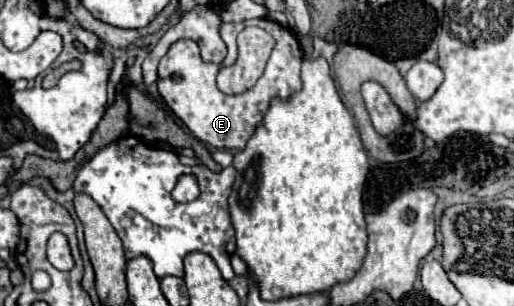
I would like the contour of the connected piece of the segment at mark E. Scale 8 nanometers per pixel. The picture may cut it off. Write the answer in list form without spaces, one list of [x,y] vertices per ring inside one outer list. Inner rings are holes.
[[[248,19],[238,25],[224,23],[220,27],[220,35],[228,47],[228,55],[222,63],[204,63],[198,55],[198,45],[190,39],[180,39],[180,41],[172,43],[168,53],[160,59],[156,83],[158,83],[158,93],[162,95],[166,105],[194,133],[194,137],[198,137],[200,141],[204,141],[216,149],[240,151],[242,147],[246,147],[250,135],[254,135],[258,123],[262,123],[266,111],[270,109],[270,101],[272,99],[290,99],[290,95],[294,95],[294,91],[302,89],[302,81],[300,81],[302,49],[300,49],[300,43],[296,41],[294,33],[290,29],[278,25],[272,19]],[[248,25],[256,25],[256,27],[262,27],[264,31],[268,31],[276,39],[274,51],[268,59],[264,75],[258,79],[258,83],[252,89],[248,89],[240,95],[224,95],[216,87],[216,75],[222,67],[234,65],[234,61],[238,57],[236,35],[238,35],[238,31],[242,31]]]

